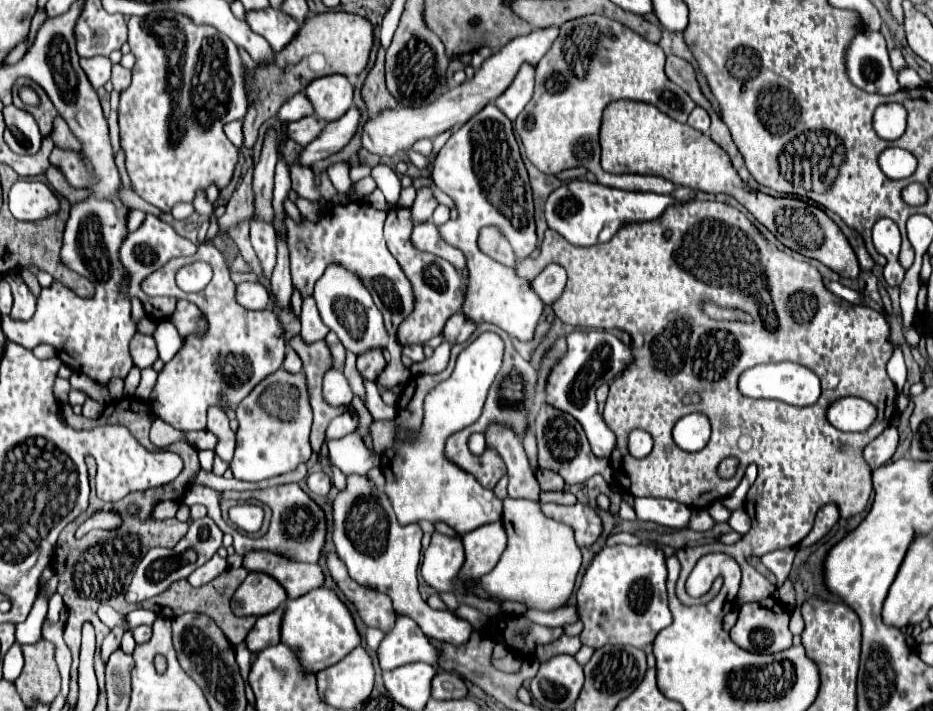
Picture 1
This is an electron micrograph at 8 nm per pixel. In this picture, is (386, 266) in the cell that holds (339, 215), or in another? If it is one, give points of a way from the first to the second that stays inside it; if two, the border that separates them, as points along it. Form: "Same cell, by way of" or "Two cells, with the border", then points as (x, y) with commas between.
Same cell, by way of (364, 242)

